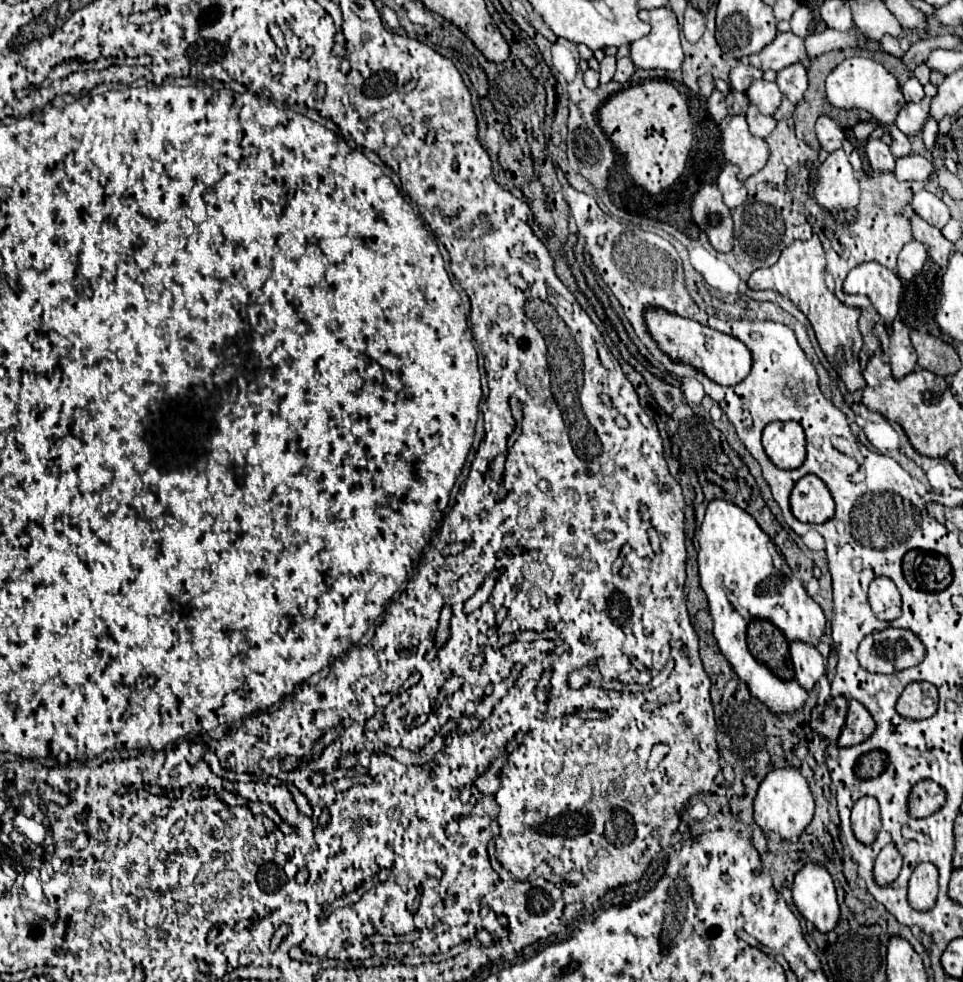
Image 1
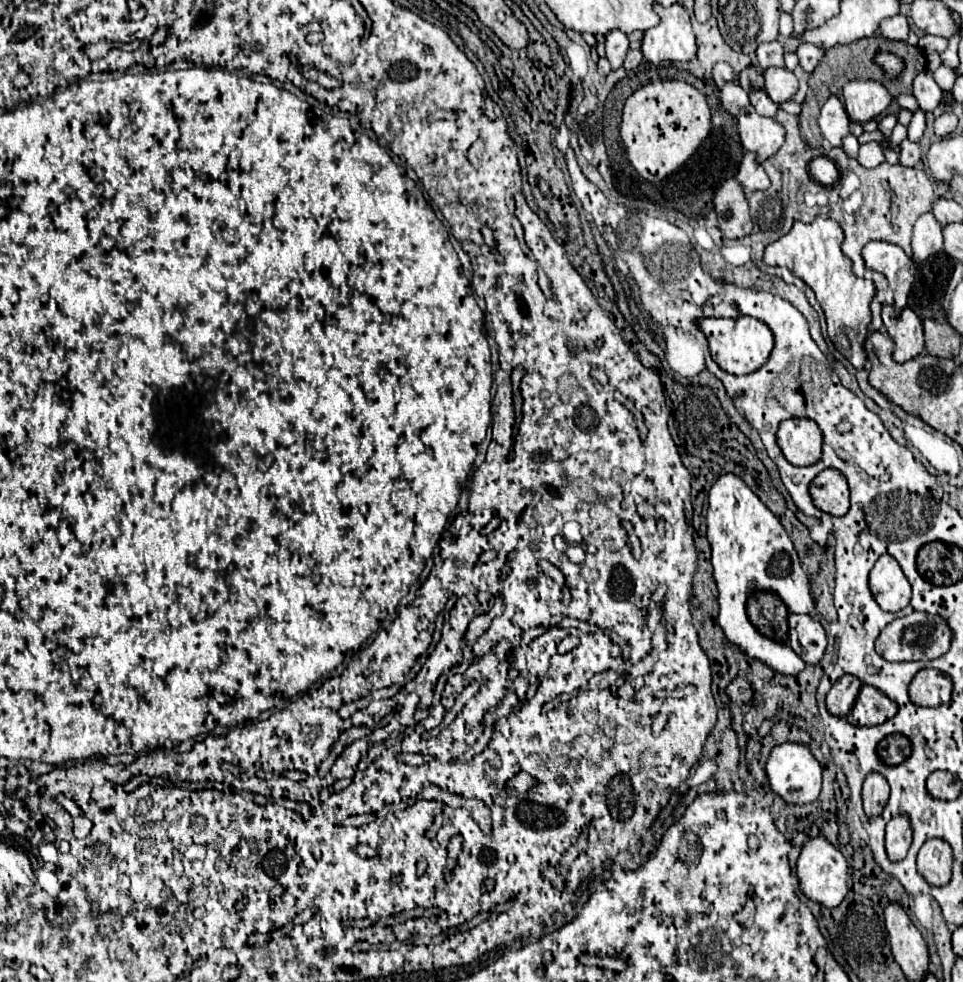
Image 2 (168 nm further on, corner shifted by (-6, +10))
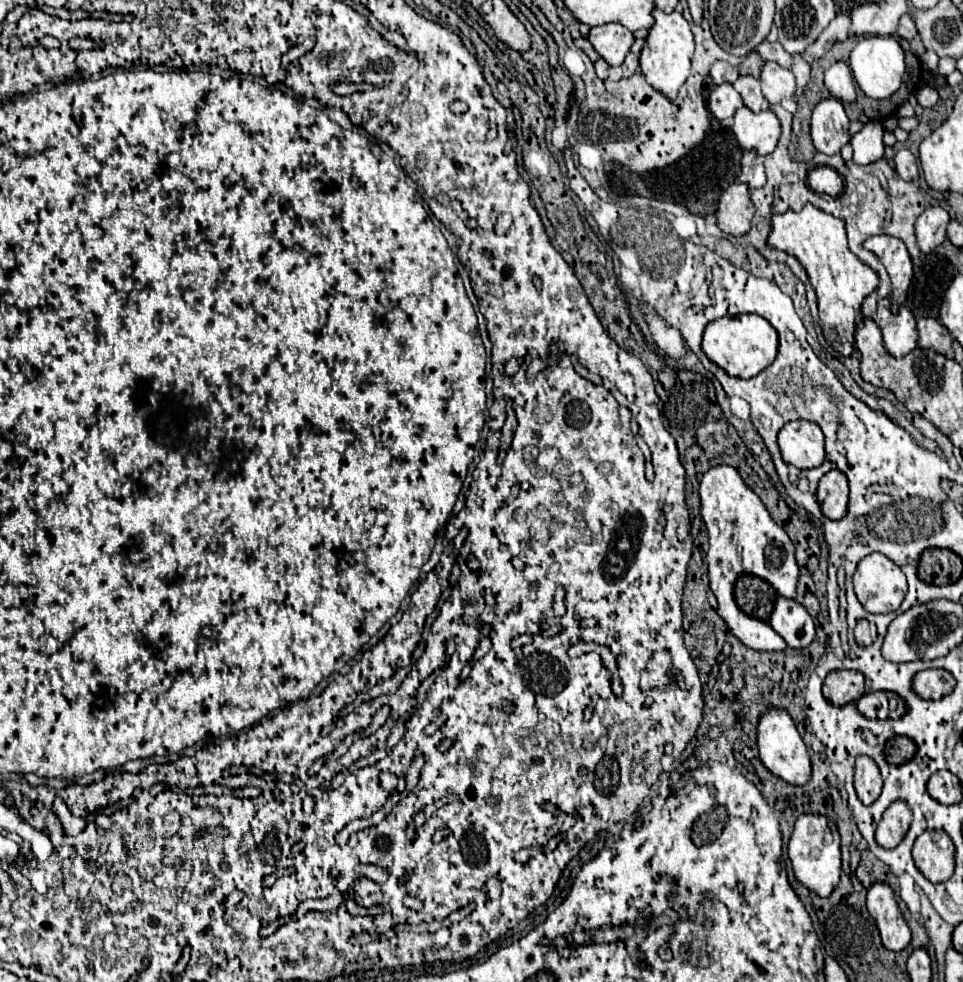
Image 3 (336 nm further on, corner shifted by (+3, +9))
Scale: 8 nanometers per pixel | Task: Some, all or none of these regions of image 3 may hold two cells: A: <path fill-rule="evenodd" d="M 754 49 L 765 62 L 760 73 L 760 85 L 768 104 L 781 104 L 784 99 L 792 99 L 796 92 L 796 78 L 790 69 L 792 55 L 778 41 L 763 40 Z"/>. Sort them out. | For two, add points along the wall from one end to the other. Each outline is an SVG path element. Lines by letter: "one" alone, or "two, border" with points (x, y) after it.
A: two, border (765, 62), (770, 60), (776, 61), (789, 69)

